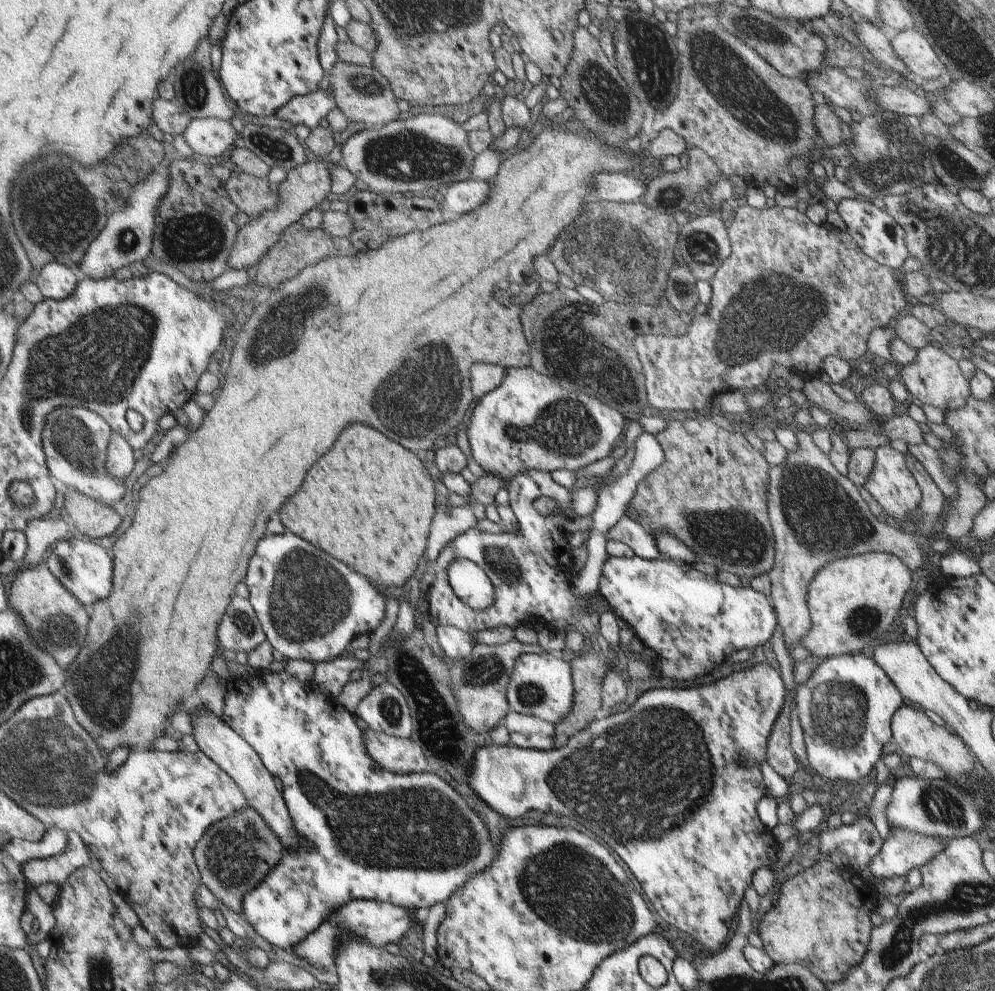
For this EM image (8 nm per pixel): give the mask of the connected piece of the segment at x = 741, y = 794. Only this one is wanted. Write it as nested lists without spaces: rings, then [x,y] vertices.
[[[754,664],[750,668],[744,668],[740,672],[734,672],[726,678],[720,678],[714,684],[704,684],[704,686],[692,686],[692,688],[662,688],[656,690],[644,690],[640,698],[628,708],[628,710],[610,715],[604,714],[594,718],[586,730],[576,732],[566,746],[549,751],[524,749],[508,746],[486,745],[476,750],[474,754],[474,764],[470,768],[470,788],[476,795],[486,803],[491,809],[498,813],[502,819],[518,818],[528,810],[540,810],[544,814],[552,814],[554,818],[558,814],[562,816],[572,816],[572,820],[580,822],[584,828],[588,828],[592,834],[602,838],[610,848],[614,848],[624,862],[628,862],[632,874],[636,877],[644,894],[656,908],[656,912],[662,916],[664,922],[670,926],[676,926],[678,930],[684,930],[691,940],[700,942],[697,946],[699,956],[707,956],[716,950],[720,950],[727,942],[728,924],[732,916],[738,910],[738,904],[744,896],[744,890],[750,886],[752,876],[758,868],[768,868],[774,871],[778,864],[778,848],[780,848],[780,838],[776,838],[776,830],[766,828],[757,813],[757,804],[768,794],[768,789],[764,785],[762,778],[761,764],[766,761],[766,744],[770,744],[772,727],[783,712],[784,705],[787,704],[786,690],[782,681],[781,673],[768,664]]]

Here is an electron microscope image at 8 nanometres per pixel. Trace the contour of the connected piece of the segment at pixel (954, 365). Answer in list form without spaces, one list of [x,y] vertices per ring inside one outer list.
[[[926,346],[918,349],[914,362],[900,367],[899,372],[911,398],[918,398],[923,405],[935,406],[943,413],[962,409],[971,397],[969,380],[962,376],[958,361],[934,347]]]

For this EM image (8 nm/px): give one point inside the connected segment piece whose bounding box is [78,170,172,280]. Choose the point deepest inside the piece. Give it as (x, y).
(129, 236)

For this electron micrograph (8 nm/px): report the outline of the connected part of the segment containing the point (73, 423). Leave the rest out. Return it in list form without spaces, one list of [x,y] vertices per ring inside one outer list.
[[[91,408],[56,409],[48,418],[47,430],[44,431],[48,464],[54,479],[65,489],[75,489],[118,509],[126,488],[124,482],[112,476],[112,470],[108,468],[108,455],[114,436],[115,431],[108,419]]]

